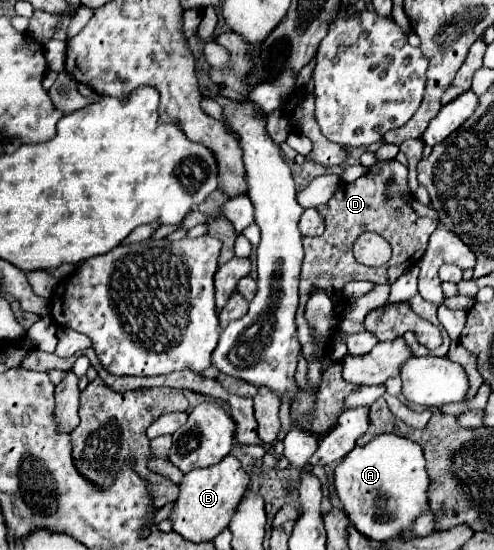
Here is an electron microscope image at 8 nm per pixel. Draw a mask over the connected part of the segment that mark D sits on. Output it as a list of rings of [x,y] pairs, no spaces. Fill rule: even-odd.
[[[418,139],[404,141],[398,147],[402,157],[406,159],[410,175],[408,175],[406,165],[402,165],[398,159],[390,159],[382,165],[378,175],[360,177],[354,183],[342,183],[338,191],[334,193],[334,197],[318,209],[326,221],[326,231],[322,237],[304,239],[304,263],[302,263],[302,273],[300,273],[300,309],[304,309],[310,289],[314,285],[322,285],[322,289],[326,289],[332,297],[336,313],[340,313],[344,309],[344,305],[340,303],[342,303],[342,287],[346,281],[358,279],[358,281],[372,281],[372,283],[394,283],[404,271],[413,267],[410,267],[410,264],[420,260],[428,247],[430,235],[439,222],[429,217],[420,217],[404,201],[404,193],[410,193],[410,191],[414,193],[418,187],[416,165],[422,159],[422,147],[424,143],[420,143]],[[388,179],[396,179],[396,189],[392,191],[390,199],[384,199]],[[408,183],[410,183],[410,191],[408,191]],[[364,231],[374,231],[392,245],[392,259],[386,265],[366,267],[354,259],[352,245],[358,239],[358,235],[362,235]],[[406,261],[410,261],[410,264],[406,264]]]

